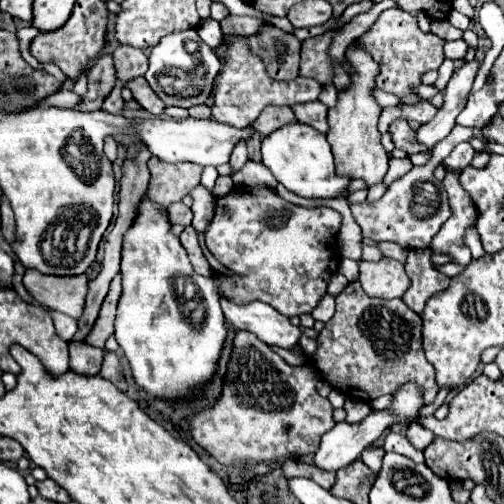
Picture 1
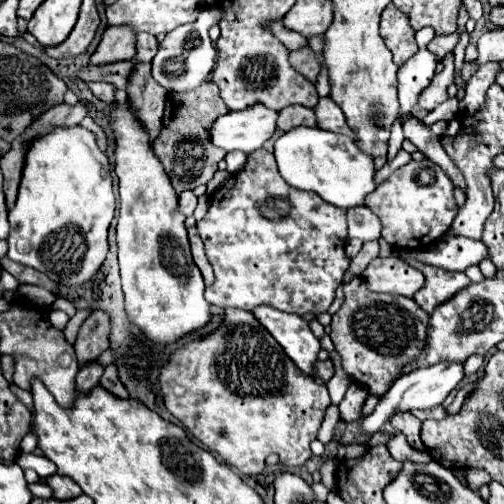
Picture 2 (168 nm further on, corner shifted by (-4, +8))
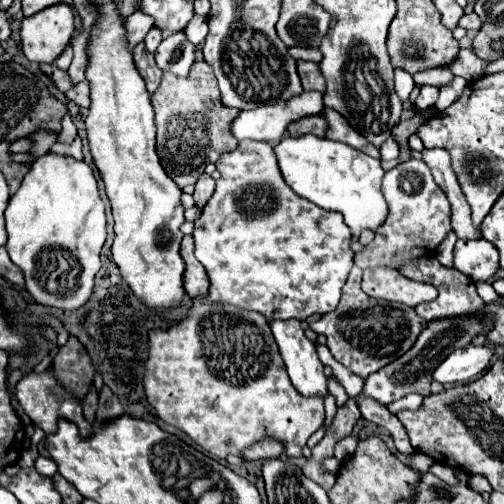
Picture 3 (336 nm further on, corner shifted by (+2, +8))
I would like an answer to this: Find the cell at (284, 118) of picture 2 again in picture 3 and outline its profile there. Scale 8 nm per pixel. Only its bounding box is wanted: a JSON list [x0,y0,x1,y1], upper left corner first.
[288,114,328,138]

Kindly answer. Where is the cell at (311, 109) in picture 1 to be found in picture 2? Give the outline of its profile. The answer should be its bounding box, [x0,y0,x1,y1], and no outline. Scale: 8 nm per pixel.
[312,98,352,134]

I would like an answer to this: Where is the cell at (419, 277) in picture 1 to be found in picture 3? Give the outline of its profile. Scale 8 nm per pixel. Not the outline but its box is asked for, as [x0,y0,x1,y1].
[402,256,484,322]

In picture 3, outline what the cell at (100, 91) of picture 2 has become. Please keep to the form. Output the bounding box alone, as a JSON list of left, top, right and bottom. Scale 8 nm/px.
[66,80,90,108]

